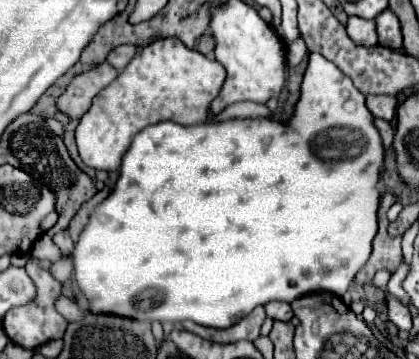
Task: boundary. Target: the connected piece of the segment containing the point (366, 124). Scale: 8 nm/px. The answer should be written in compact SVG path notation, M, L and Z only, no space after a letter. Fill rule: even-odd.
M311 54L311 56L309 56L309 64L307 64L307 70L305 70L305 76L303 76L303 84L301 84L301 96L299 96L295 108L297 108L297 106L311 106L311 112L319 112L319 140L317 140L317 138L311 138L311 136L307 136L307 134L303 136L301 130L305 130L305 128L303 128L301 122L299 122L299 116L301 116L301 114L293 114L287 124L275 122L275 120L271 120L271 118L233 118L233 120L225 120L225 122L205 122L205 124L193 124L193 126L181 126L181 124L175 124L175 122L159 122L159 124L153 124L153 126L143 128L143 130L133 138L133 144L131 144L131 148L127 150L127 154L125 154L125 158L123 158L121 178L117 180L113 194L111 194L109 198L105 198L105 200L95 208L95 212L93 212L91 218L89 218L89 224L87 224L85 230L81 232L79 242L77 242L75 250L73 250L75 280L77 280L79 288L81 288L81 292L89 298L89 310L95 312L95 314L101 314L101 312L103 312L103 314L107 314L107 312L109 312L109 314L119 314L119 316L133 318L133 320L149 320L149 322L153 322L153 320L159 320L159 322L191 320L191 322L195 322L195 324L209 326L209 328L227 328L227 326L235 324L239 318L243 318L243 314L249 314L255 306L267 304L267 302L271 302L271 300L293 302L295 298L301 298L301 296L311 294L311 292L331 292L331 294L335 294L335 296L343 296L343 294L347 292L349 284L353 282L355 274L357 274L357 272L363 268L363 264L367 262L367 258L369 258L369 254L371 254L371 242L373 242L373 238L375 238L375 234L377 234L377 210L379 210L379 202L381 202L379 180L381 180L381 166L383 166L385 150L383 150L381 134L379 134L379 130L377 130L375 124L373 124L373 114L371 114L371 112L367 110L367 106L365 106L365 96L353 86L351 78L347 78L337 66L333 66L333 64L331 64L327 58L323 58L321 54ZM325 78L333 78L331 84L333 84L333 92L335 92L335 104L327 102L327 106L325 106L325 102L323 102ZM353 146L357 146L357 156L355 156L355 158L349 156L349 148L353 148Z

